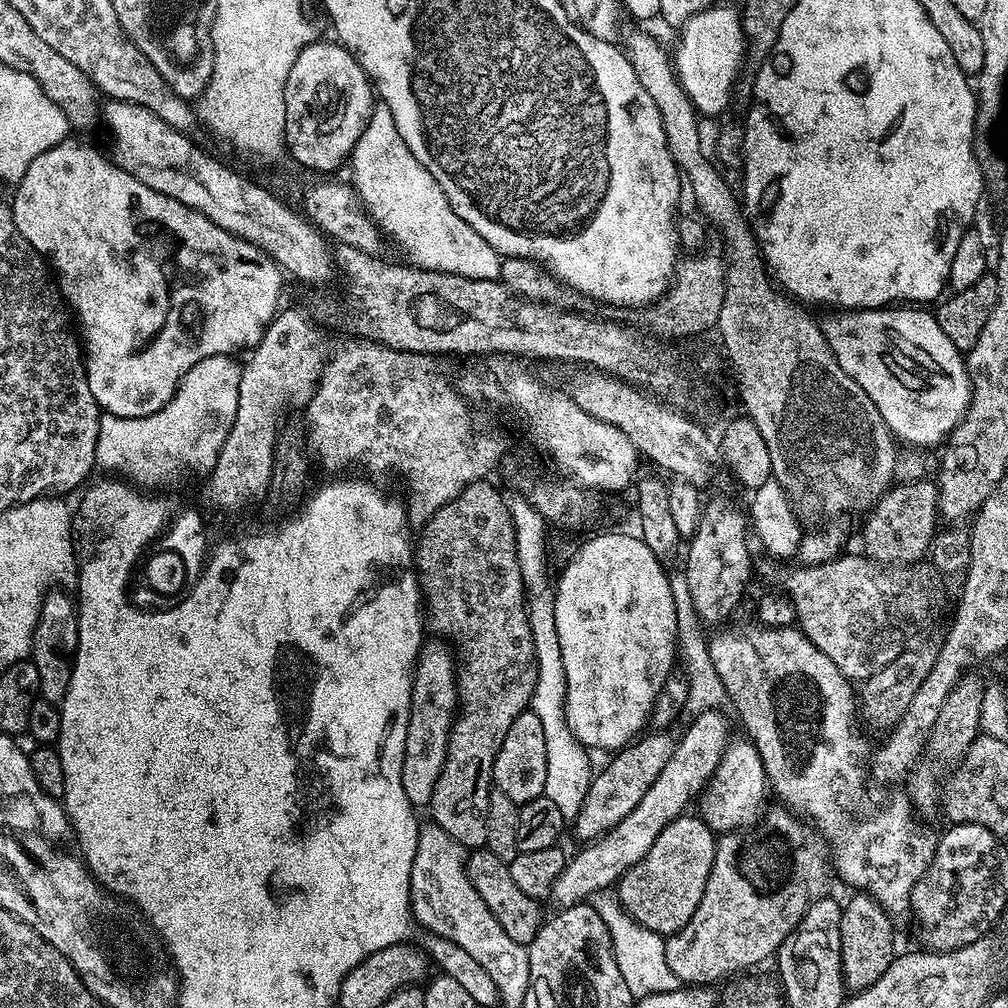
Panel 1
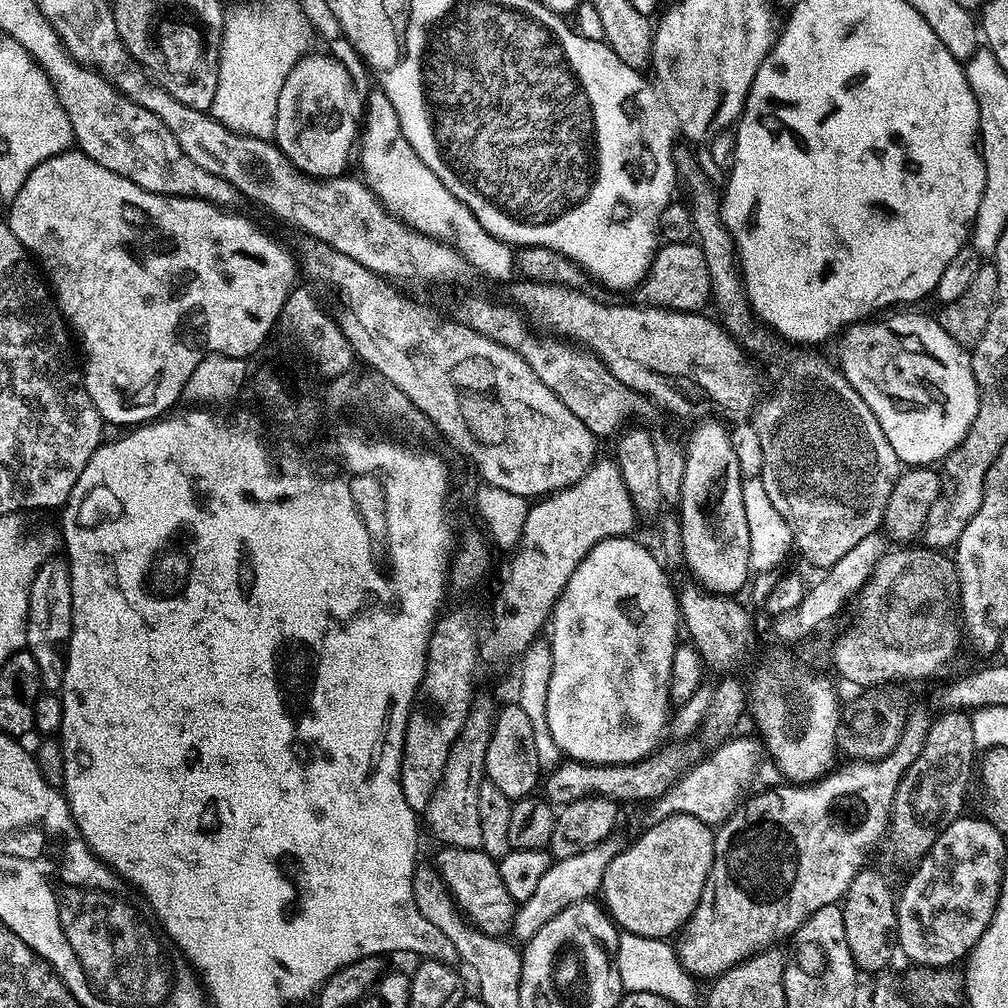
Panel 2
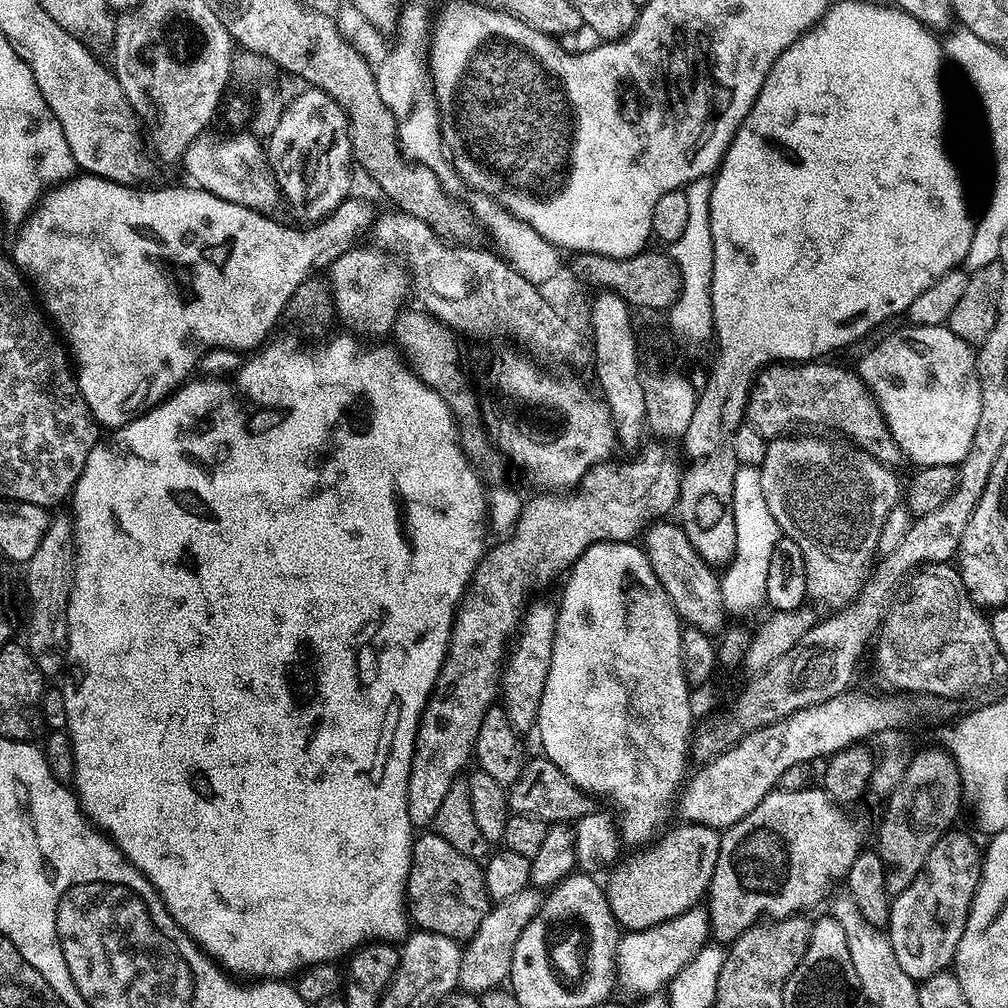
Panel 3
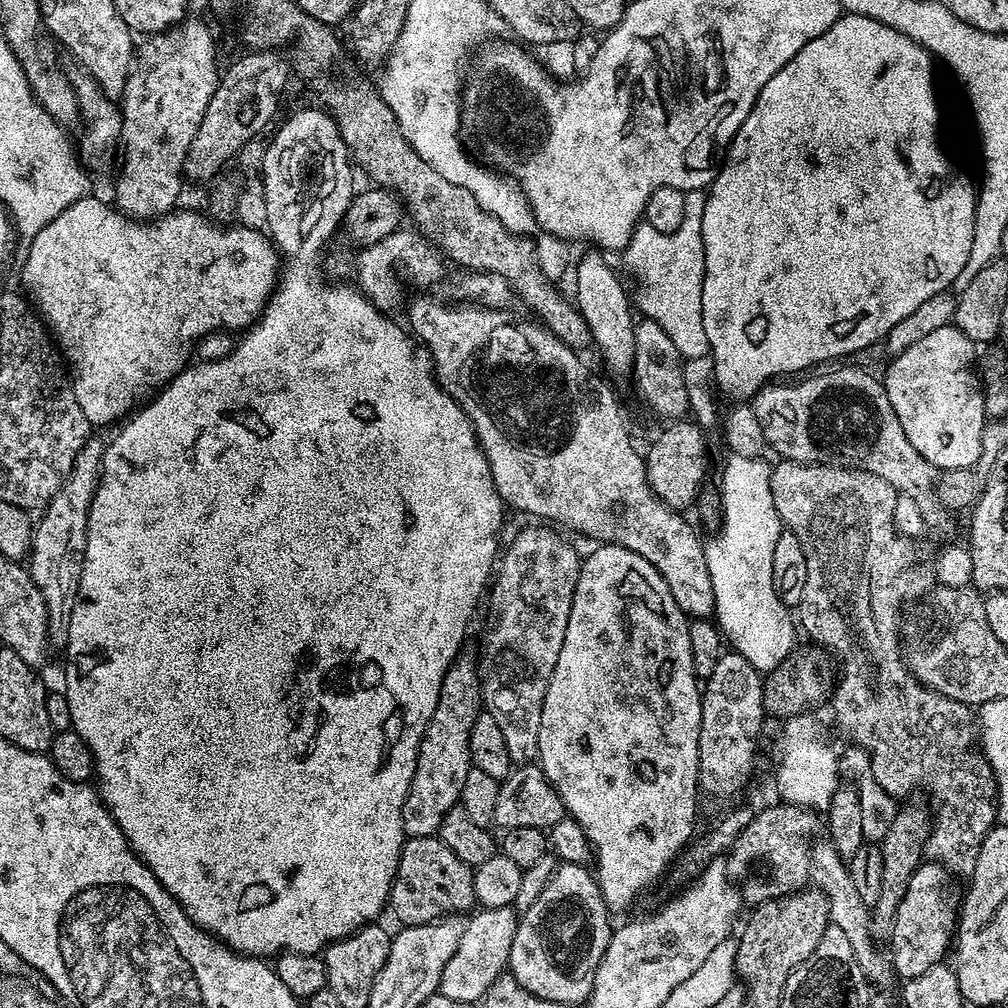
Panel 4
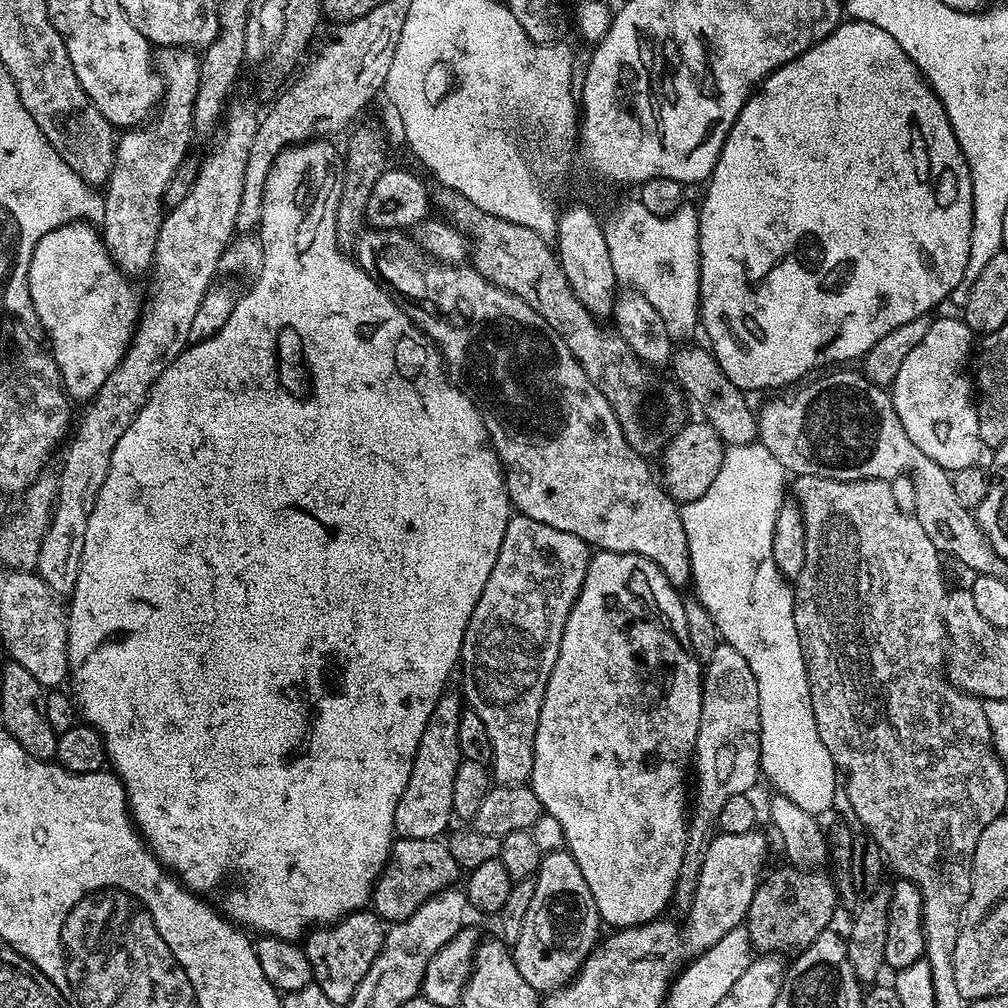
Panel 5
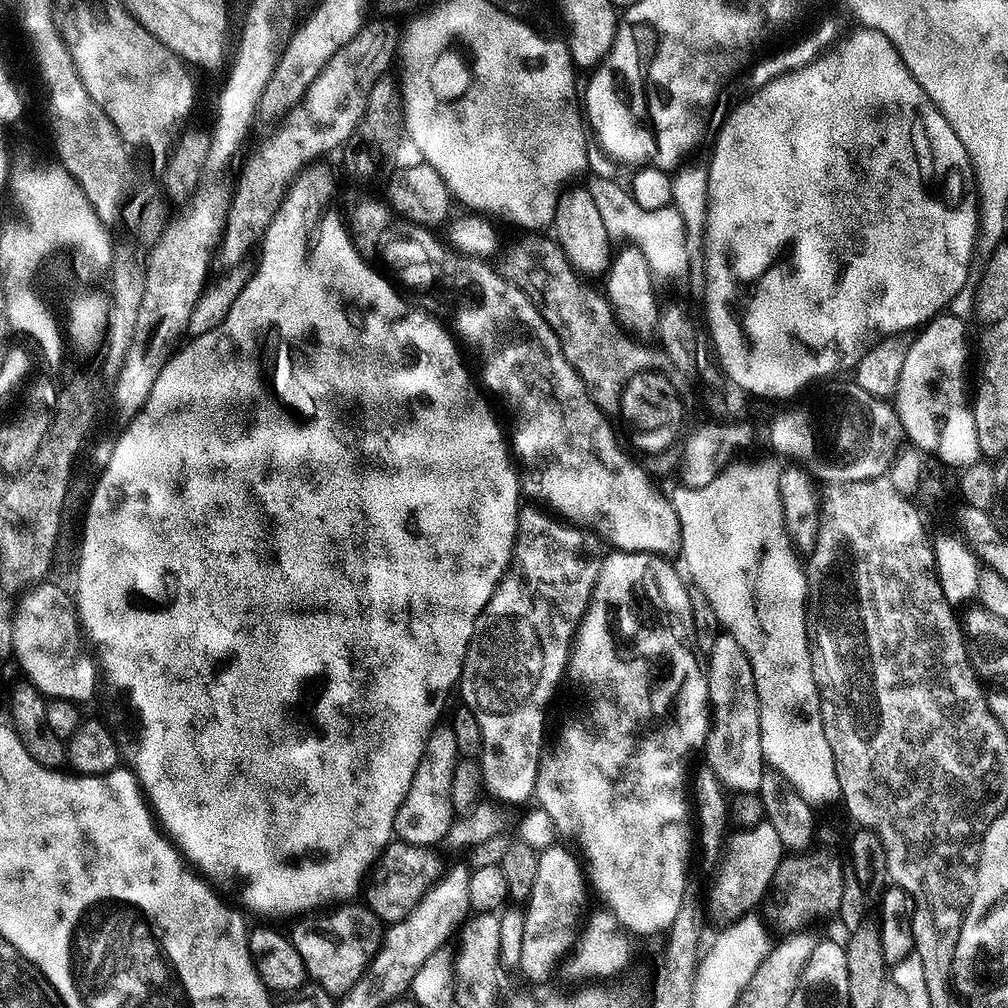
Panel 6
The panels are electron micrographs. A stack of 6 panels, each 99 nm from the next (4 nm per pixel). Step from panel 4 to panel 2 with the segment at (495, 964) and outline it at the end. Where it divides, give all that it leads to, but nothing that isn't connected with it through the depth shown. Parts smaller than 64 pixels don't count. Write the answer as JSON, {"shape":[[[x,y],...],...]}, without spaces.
{"shape":[[[594,845],[585,848],[579,854],[566,859],[554,860],[546,870],[541,881],[537,883],[530,898],[524,900],[513,913],[510,932],[519,942],[527,942],[554,916],[566,906],[576,901],[593,897],[602,887],[604,870],[612,857],[611,850],[605,845]]]}

